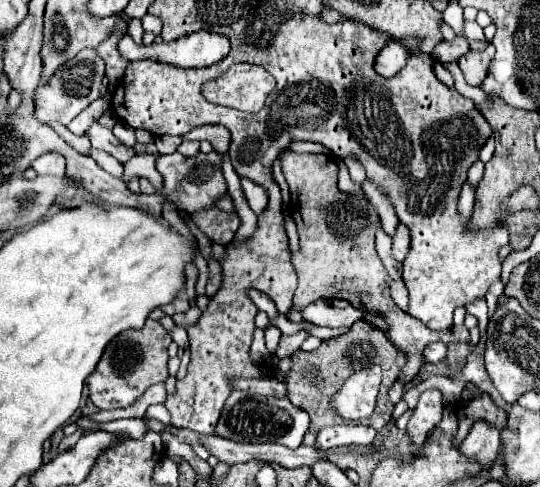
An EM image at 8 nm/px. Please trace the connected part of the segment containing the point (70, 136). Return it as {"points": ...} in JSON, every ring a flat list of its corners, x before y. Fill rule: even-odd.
{"points":[[52,123,52,129,56,129,58,135,60,135,64,141,68,141,78,153,82,153,82,155,90,155,92,147,90,147,88,133,84,133,84,135,74,135,74,133,70,133,66,127,62,127,62,125,58,125,58,123]]}

